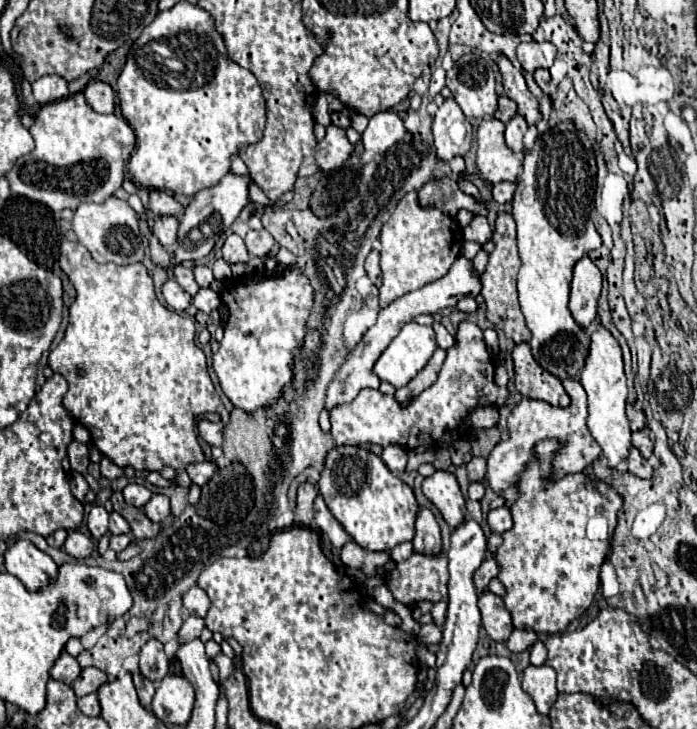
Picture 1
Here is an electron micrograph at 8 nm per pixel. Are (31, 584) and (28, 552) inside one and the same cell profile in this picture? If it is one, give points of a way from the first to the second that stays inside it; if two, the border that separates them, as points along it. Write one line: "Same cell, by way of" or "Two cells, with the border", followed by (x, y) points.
Same cell, by way of (24, 558)

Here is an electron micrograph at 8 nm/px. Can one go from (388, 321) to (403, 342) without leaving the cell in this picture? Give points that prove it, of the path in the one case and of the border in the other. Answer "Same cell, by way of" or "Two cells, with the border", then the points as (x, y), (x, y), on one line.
Two cells, with the border (382, 381), (374, 371), (377, 360), (385, 351), (385, 348), (389, 346), (391, 340), (399, 334), (401, 328), (413, 320)

